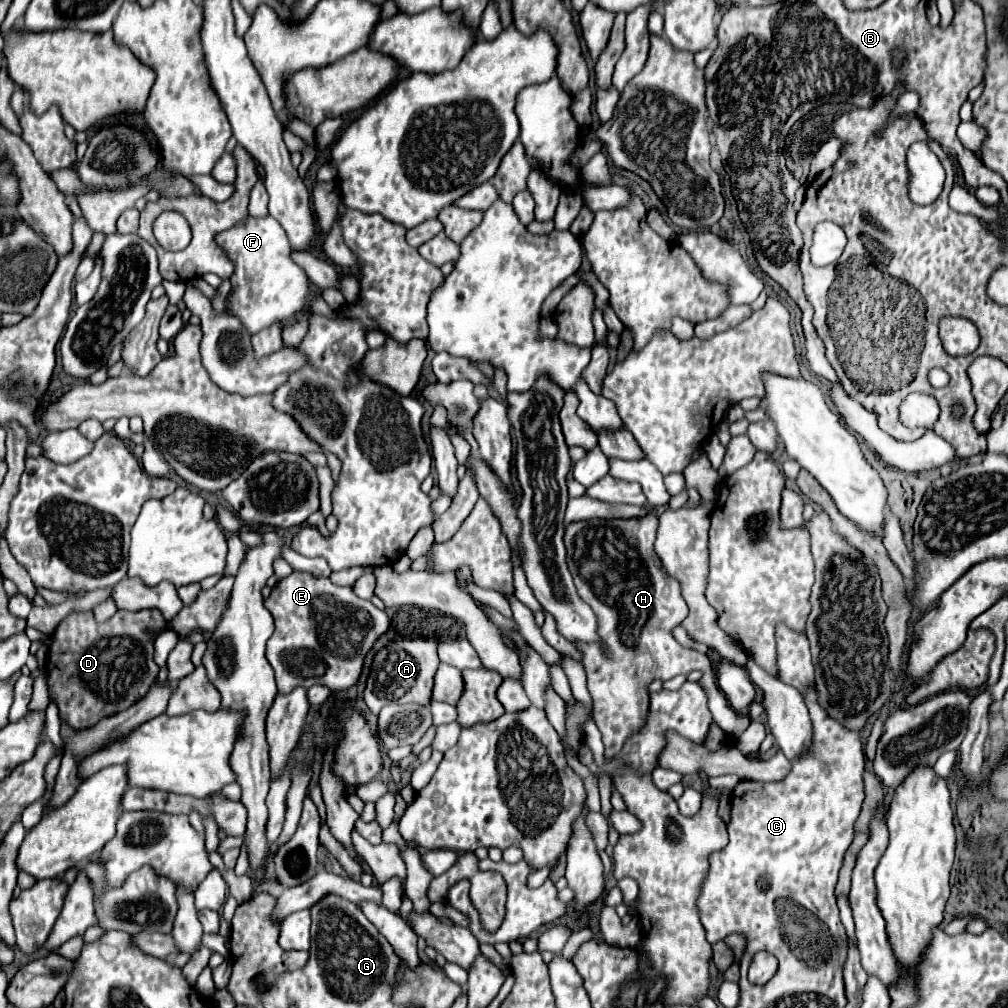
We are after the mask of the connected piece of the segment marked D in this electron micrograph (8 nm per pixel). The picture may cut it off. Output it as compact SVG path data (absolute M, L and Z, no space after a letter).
M118 610L106 622L96 622L94 612L70 612L50 636L50 664L46 664L48 678L48 696L56 702L60 718L66 720L74 730L84 730L94 726L102 718L118 714L138 702L158 678L158 664L154 662L154 642L146 638L146 630L164 632L164 616L158 610Z

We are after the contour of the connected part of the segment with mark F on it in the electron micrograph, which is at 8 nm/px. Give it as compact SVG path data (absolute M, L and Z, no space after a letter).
M248 216L244 222L220 232L216 236L216 244L234 262L226 312L238 318L250 334L256 334L272 324L286 324L294 314L302 312L310 304L308 276L304 268L290 258L292 248L282 226L274 218Z

